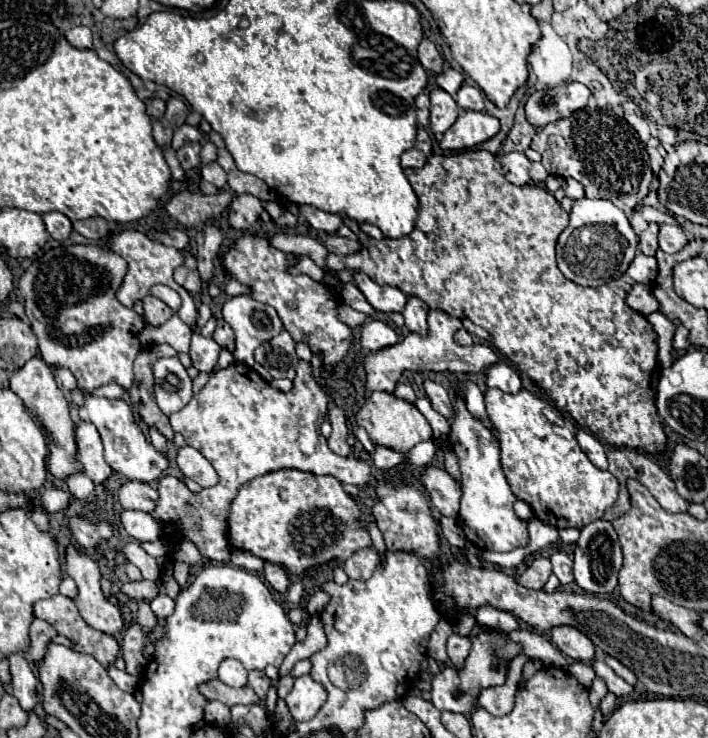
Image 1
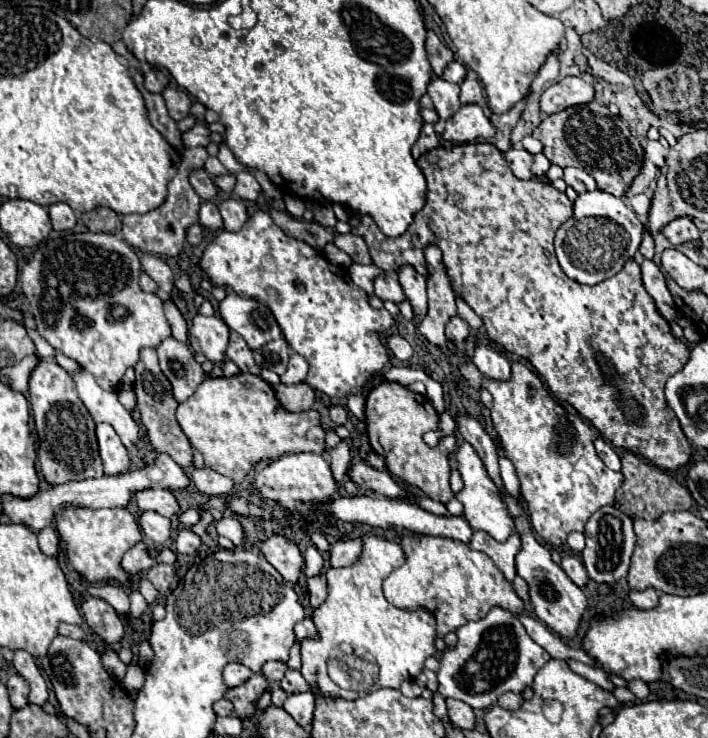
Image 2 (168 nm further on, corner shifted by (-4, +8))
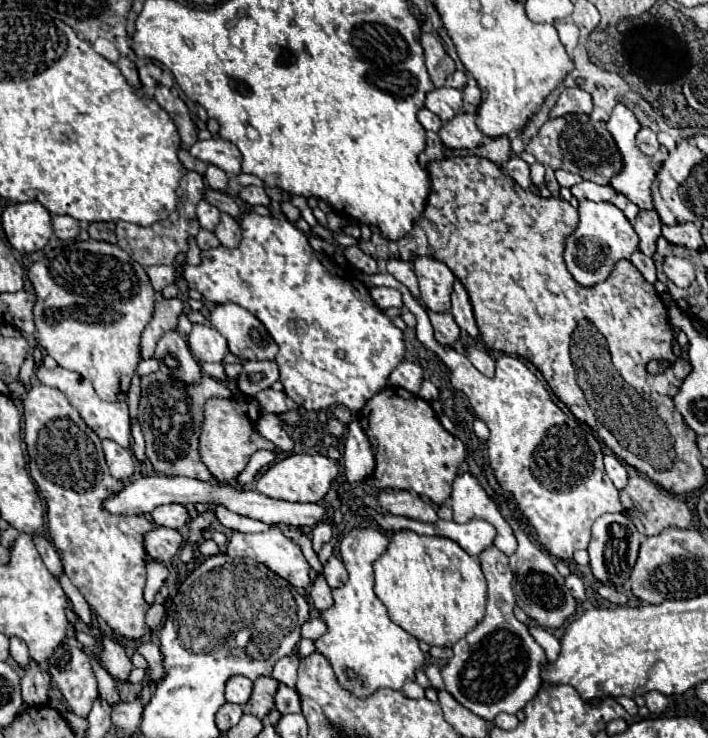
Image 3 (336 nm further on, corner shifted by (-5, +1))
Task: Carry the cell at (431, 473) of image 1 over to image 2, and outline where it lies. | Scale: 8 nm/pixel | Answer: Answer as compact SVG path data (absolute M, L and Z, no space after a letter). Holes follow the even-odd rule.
M384 380L374 386L366 396L366 432L374 452L386 458L386 468L392 476L418 486L428 498L448 504L454 498L450 488L450 464L448 454L456 444L442 444L442 448L428 448L422 434L436 430L438 414L426 396L414 394L402 384Z

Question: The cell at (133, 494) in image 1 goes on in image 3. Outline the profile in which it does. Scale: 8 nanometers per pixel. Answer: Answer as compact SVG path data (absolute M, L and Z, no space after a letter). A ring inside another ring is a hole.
M161 505L157 507L153 513L151 513L153 521L157 525L163 525L163 527L171 527L171 529L181 529L187 525L187 521L191 519L189 515L189 509L185 505Z

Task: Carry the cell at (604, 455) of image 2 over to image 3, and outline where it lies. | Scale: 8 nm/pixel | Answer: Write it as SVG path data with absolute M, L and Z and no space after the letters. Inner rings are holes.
M607 455L605 457L605 469L607 469L607 475L611 477L613 485L621 491L627 485L627 471L621 465L621 461L615 455Z

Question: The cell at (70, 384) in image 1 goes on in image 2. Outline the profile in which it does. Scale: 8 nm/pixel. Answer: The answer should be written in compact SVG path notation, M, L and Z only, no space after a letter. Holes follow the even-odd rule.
M26 328L28 335L34 342L36 346L37 353L40 355L42 358L46 357L53 357L55 354L55 350L53 347L45 341L36 330Z

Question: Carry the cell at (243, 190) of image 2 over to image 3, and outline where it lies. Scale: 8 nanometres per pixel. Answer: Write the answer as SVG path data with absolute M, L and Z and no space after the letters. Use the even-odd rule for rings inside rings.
M245 187L239 195L247 205L269 205L269 197L263 187Z

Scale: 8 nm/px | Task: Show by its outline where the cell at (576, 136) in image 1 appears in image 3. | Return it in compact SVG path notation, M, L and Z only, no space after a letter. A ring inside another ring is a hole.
M563 115L557 119L549 119L541 125L539 133L525 147L545 169L545 185L551 193L555 193L555 169L571 171L599 185L609 185L611 177L621 169L621 155L603 121L593 121L589 115Z

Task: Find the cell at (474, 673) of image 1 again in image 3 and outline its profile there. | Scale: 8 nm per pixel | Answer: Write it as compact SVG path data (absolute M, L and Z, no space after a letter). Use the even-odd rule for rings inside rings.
M489 547L479 555L479 561L487 579L487 615L453 645L453 657L443 667L443 681L445 689L463 707L485 721L493 721L497 713L515 715L539 693L539 669L547 663L547 657L541 645L531 637L527 625L519 623L513 615L515 595L511 589L513 573L509 569L509 557L497 547Z

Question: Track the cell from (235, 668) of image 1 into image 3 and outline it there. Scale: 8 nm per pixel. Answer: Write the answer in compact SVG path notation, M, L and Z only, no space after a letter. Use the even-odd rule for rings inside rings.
M241 675L231 677L225 687L225 699L227 699L227 703L245 705L251 697L251 689L253 689L253 683L247 677L241 677Z

